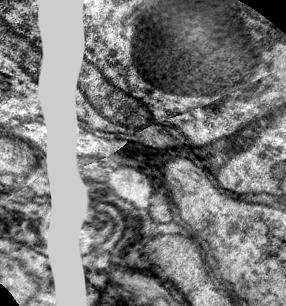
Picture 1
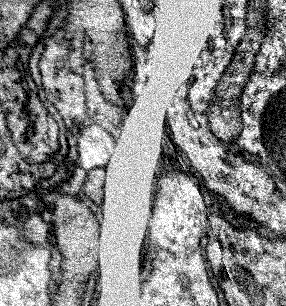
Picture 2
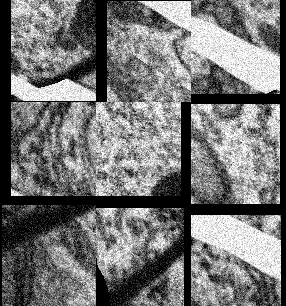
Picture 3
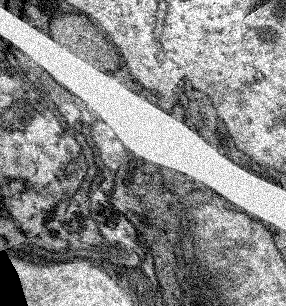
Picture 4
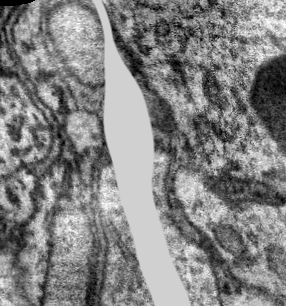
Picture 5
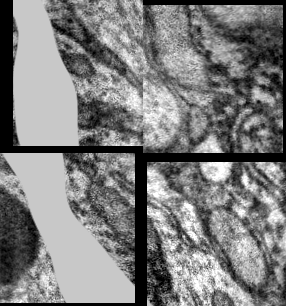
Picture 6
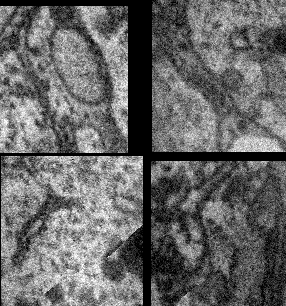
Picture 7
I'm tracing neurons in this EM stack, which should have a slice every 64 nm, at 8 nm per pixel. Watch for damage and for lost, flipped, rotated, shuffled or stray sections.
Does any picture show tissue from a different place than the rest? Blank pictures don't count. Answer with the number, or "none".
none

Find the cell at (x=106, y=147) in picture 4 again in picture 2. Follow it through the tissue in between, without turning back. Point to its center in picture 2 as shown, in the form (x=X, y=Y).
(x=95, y=147)

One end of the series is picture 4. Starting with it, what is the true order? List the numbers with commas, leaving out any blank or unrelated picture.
4, 7, 3, 5, 6, 1, 2

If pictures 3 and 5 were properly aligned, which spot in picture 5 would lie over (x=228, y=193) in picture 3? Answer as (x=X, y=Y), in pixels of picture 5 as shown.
(x=139, y=65)

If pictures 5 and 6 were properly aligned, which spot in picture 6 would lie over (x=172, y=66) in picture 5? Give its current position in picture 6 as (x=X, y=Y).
(x=180, y=231)

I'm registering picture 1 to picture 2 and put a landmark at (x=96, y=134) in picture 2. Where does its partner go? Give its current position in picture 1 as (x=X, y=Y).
(x=116, y=180)

